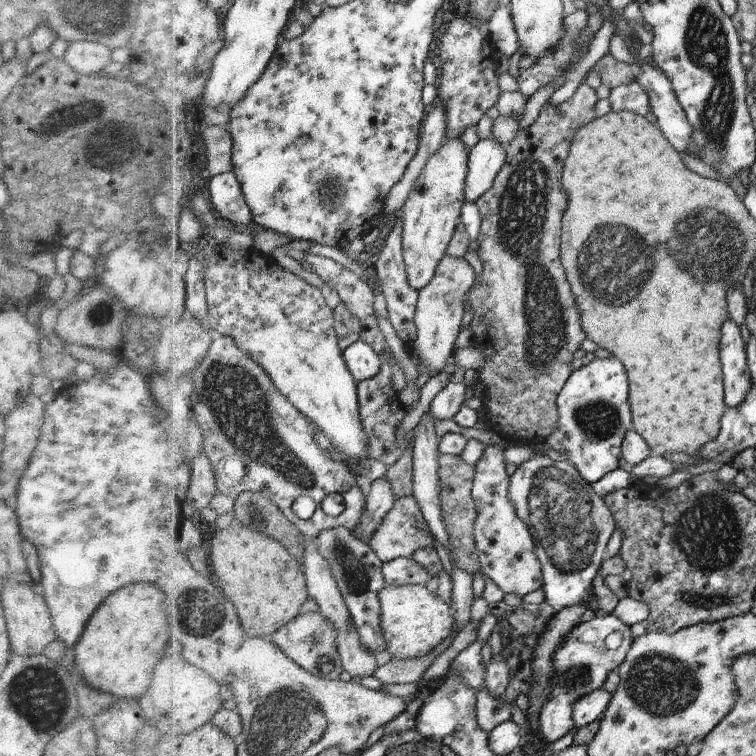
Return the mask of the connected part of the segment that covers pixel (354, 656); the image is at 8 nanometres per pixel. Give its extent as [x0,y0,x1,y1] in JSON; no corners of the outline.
[304,538,380,678]

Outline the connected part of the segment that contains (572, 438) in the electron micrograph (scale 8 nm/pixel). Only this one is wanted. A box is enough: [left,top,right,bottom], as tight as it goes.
[544,356,632,483]

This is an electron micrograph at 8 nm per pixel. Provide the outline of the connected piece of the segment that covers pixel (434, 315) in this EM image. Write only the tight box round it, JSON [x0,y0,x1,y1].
[411,254,476,370]

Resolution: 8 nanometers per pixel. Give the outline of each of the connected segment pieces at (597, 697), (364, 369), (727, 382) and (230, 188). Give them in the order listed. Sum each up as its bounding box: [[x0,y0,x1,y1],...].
[[572,687,611,728],[344,340,383,383],[724,320,753,409],[208,171,254,224]]

